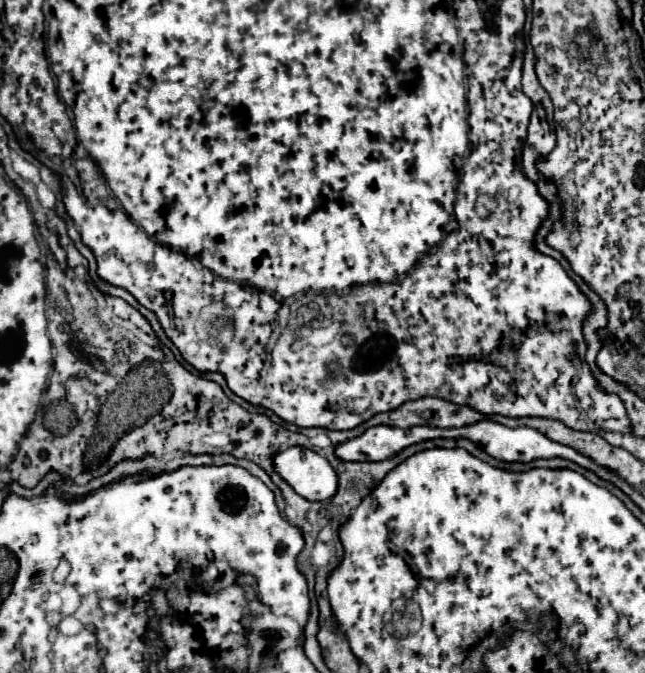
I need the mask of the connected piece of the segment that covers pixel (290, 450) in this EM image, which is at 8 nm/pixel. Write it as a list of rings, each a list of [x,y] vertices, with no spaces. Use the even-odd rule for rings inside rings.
[[[285,447],[273,455],[275,471],[305,499],[325,501],[337,491],[337,475],[329,461],[305,447]]]

